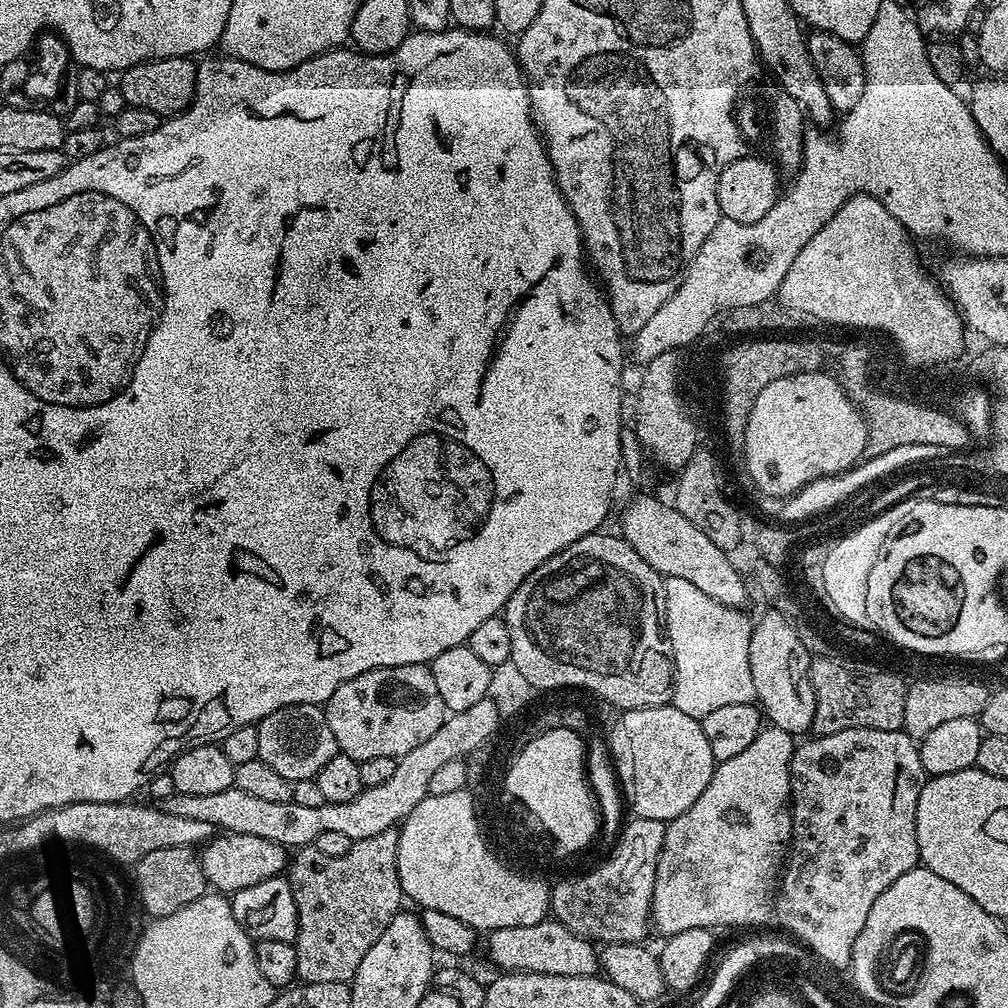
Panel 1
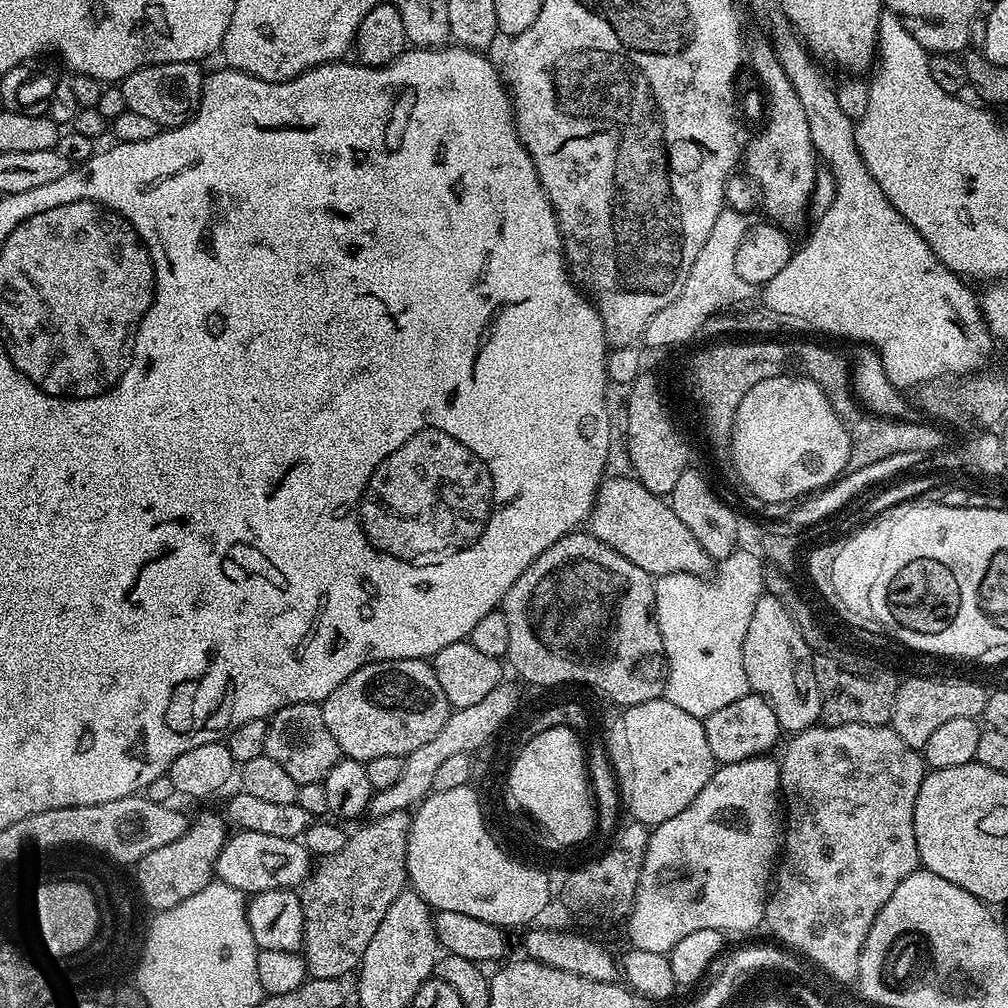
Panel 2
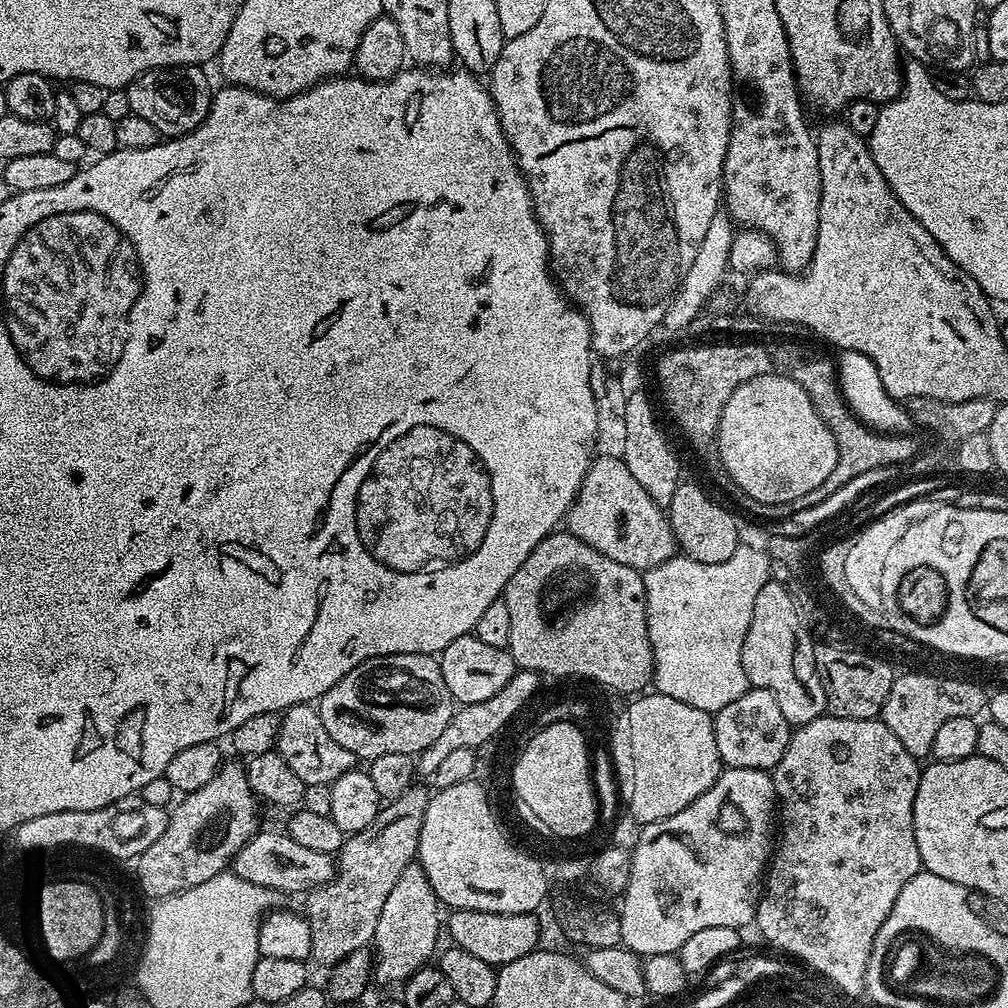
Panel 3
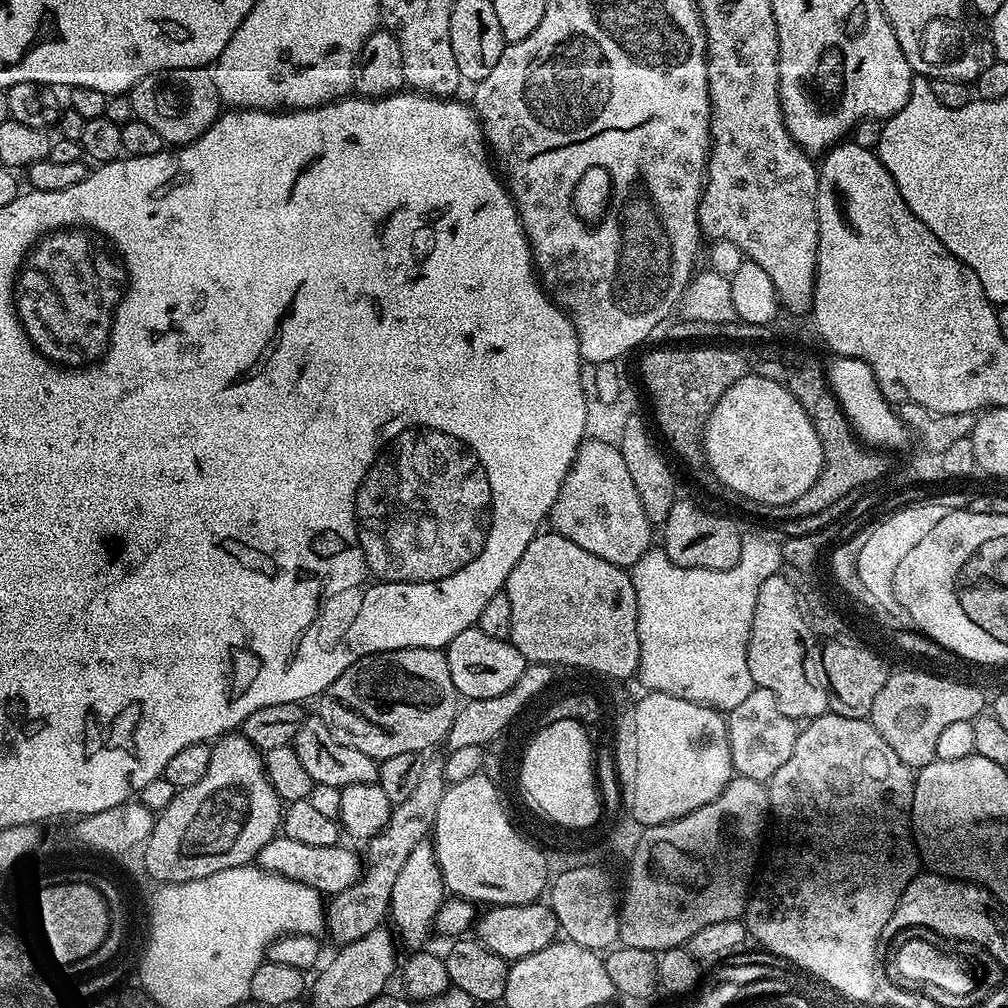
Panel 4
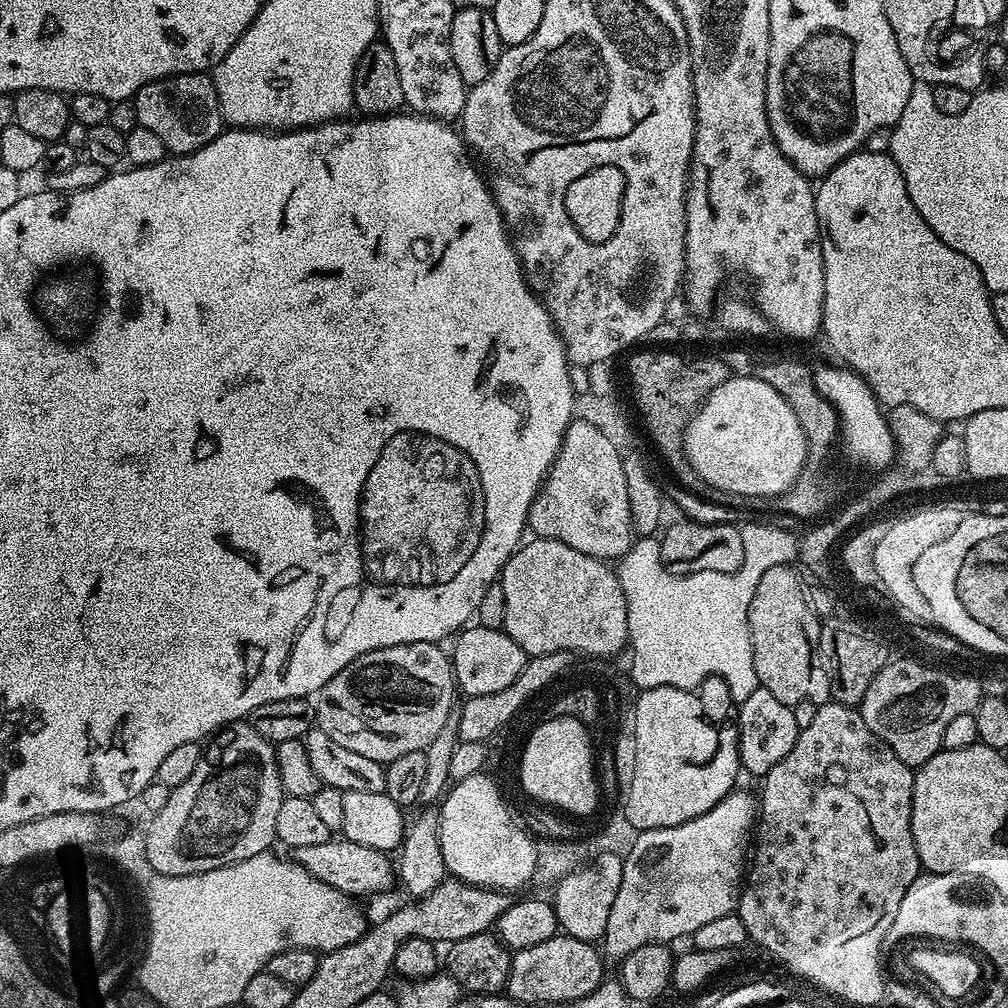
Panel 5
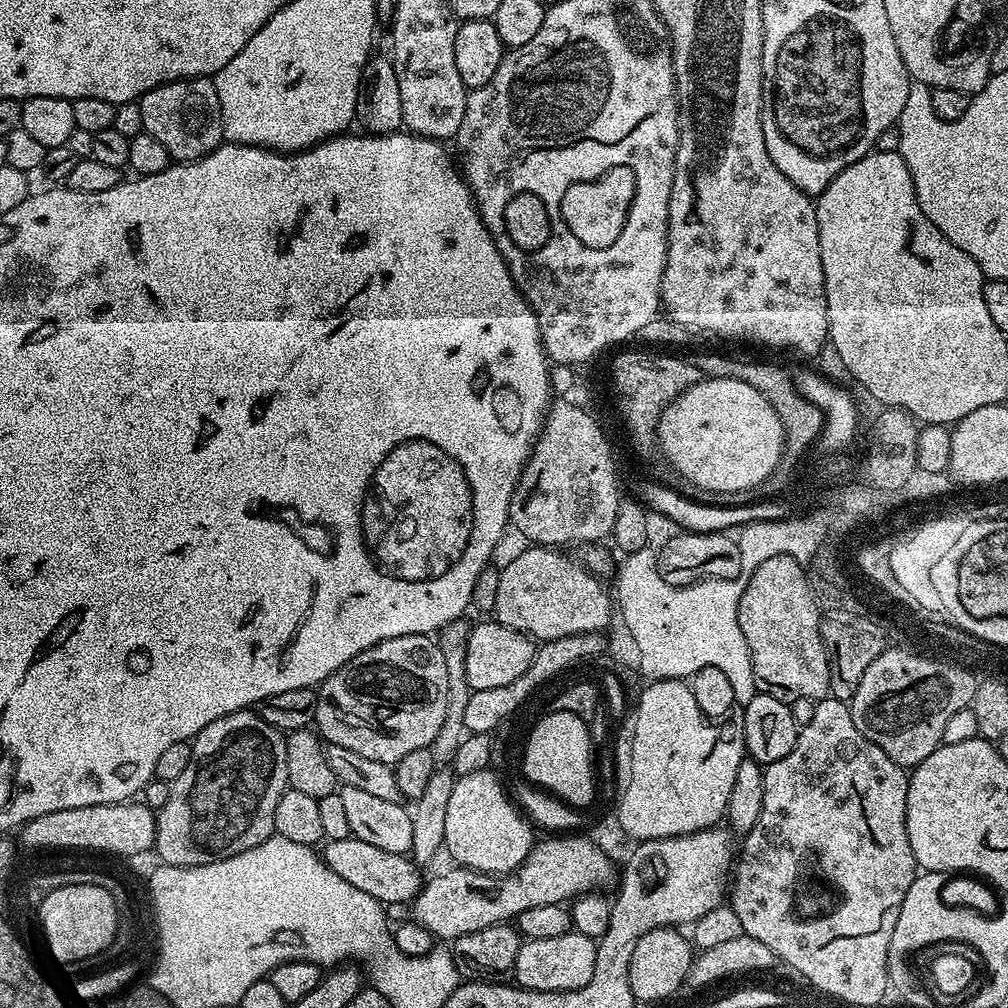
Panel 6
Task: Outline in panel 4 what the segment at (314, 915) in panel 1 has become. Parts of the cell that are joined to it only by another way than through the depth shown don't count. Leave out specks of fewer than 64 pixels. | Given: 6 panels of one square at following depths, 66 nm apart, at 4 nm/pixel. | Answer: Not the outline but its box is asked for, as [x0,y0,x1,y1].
[326,759,446,946]

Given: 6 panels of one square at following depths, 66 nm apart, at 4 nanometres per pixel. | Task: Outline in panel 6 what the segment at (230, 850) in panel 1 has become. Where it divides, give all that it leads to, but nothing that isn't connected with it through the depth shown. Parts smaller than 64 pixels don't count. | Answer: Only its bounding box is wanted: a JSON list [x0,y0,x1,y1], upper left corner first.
[322,835,421,906]

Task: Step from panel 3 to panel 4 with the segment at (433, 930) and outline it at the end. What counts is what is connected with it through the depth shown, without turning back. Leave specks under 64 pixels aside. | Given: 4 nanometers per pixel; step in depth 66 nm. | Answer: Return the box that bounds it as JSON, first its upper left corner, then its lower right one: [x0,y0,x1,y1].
[388,842,446,950]

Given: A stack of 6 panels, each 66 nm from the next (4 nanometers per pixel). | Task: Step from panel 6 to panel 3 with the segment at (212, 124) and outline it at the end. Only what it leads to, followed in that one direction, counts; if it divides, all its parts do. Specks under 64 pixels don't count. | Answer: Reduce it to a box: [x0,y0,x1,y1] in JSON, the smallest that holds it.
[126,64,214,138]

